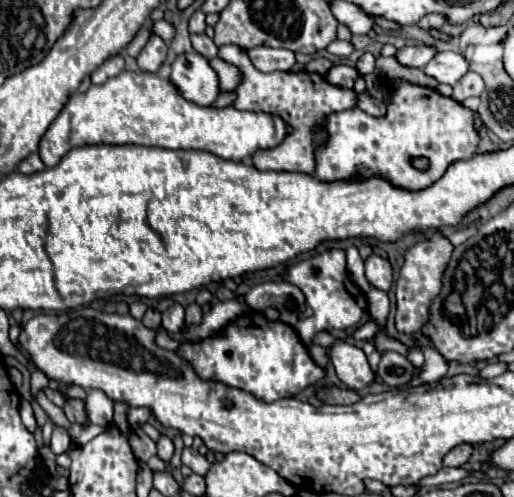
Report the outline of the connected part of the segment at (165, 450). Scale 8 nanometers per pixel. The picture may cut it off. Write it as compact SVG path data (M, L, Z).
M160 436L160 440L158 440L158 458L164 460L164 462L168 462L172 458L172 454L174 454L172 440L166 438L166 436Z

